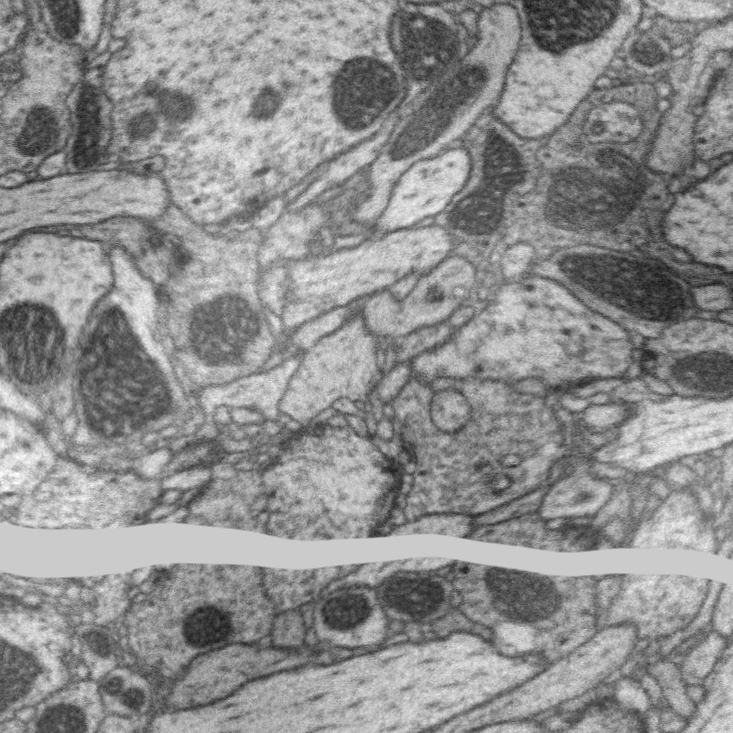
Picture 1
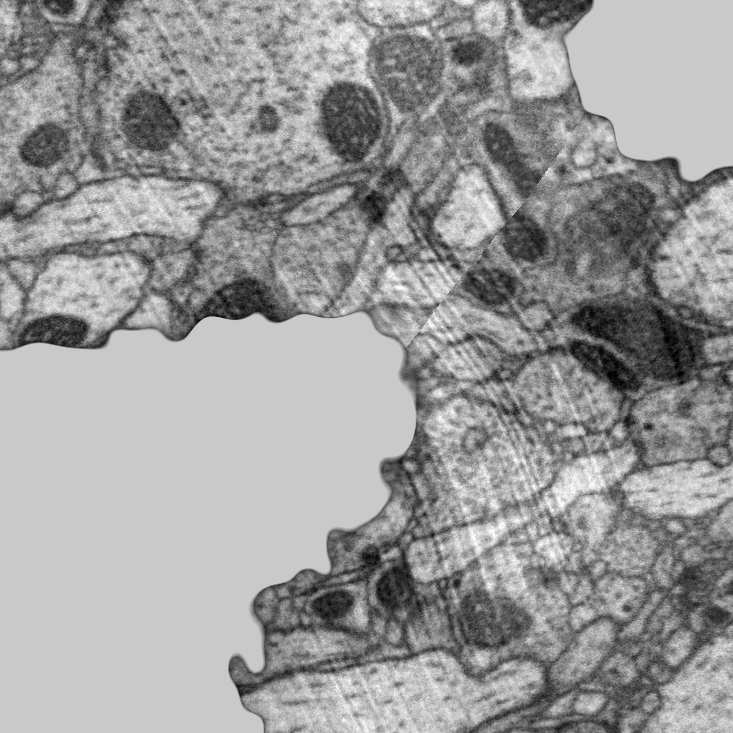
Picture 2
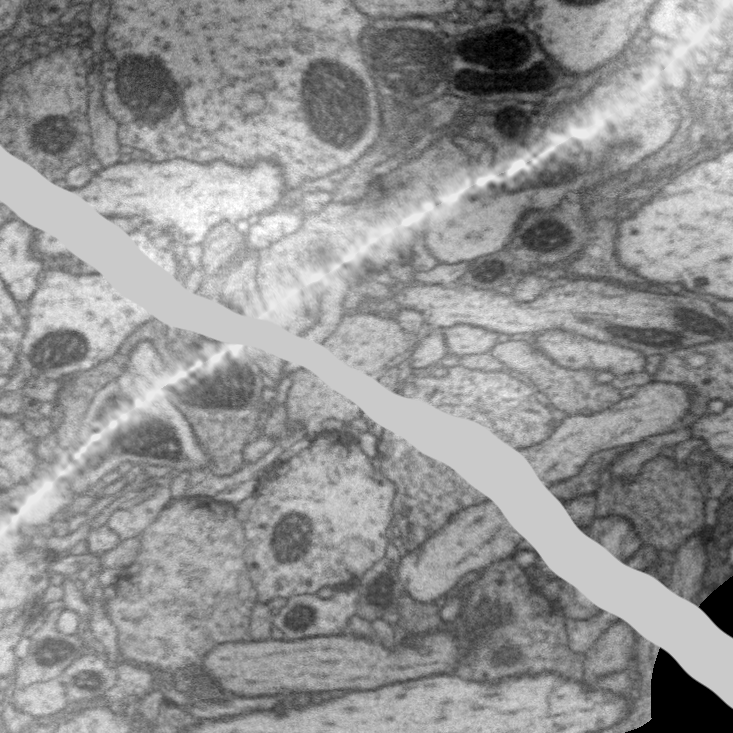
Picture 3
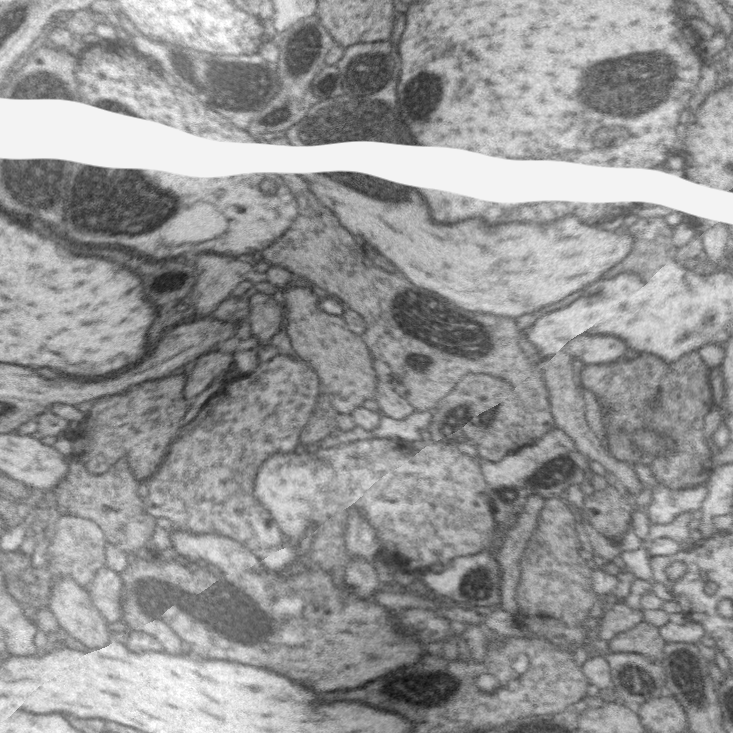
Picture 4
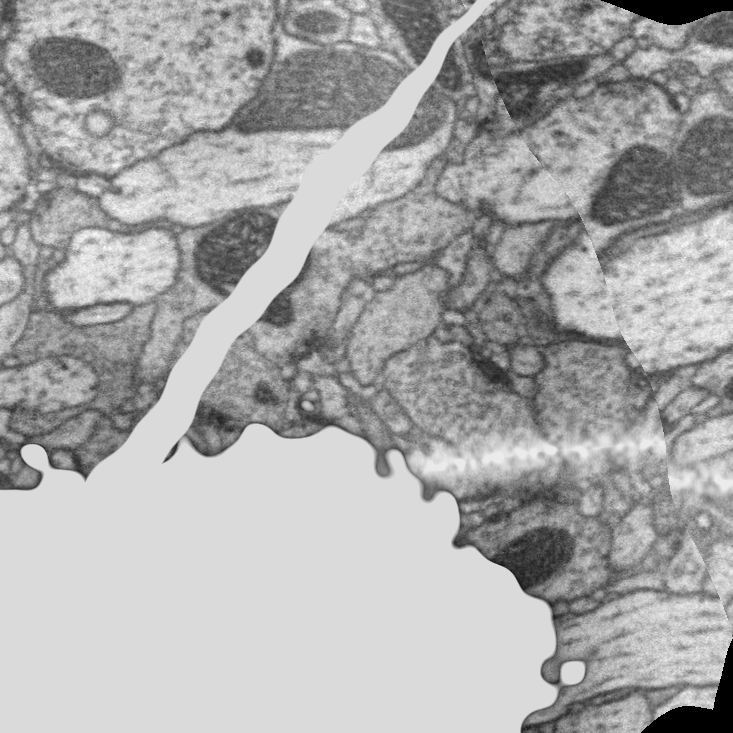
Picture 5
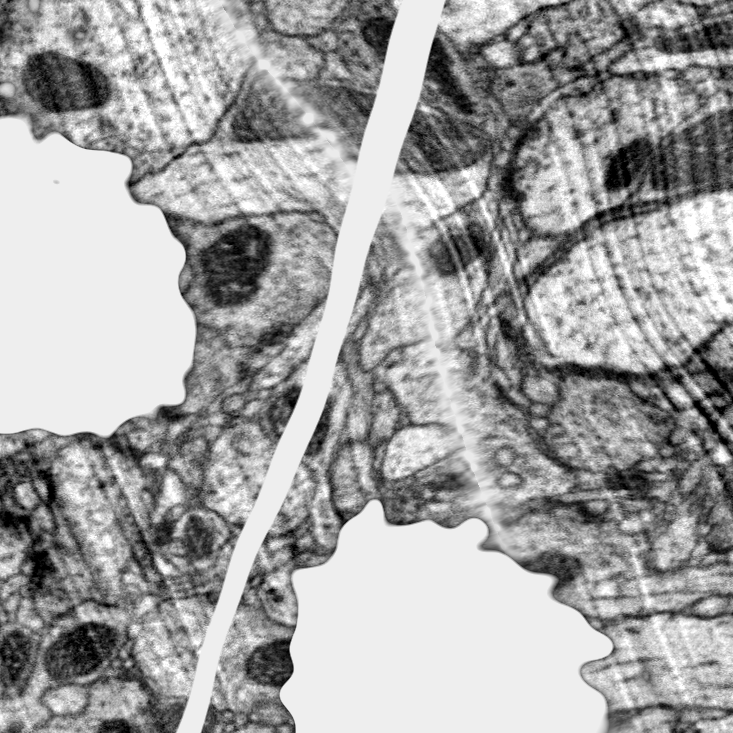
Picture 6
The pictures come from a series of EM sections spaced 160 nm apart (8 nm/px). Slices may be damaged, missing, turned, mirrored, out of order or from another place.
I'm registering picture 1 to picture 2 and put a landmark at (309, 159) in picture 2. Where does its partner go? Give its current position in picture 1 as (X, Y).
(298, 141)

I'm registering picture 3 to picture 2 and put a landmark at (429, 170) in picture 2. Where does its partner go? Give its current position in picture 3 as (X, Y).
(444, 176)

